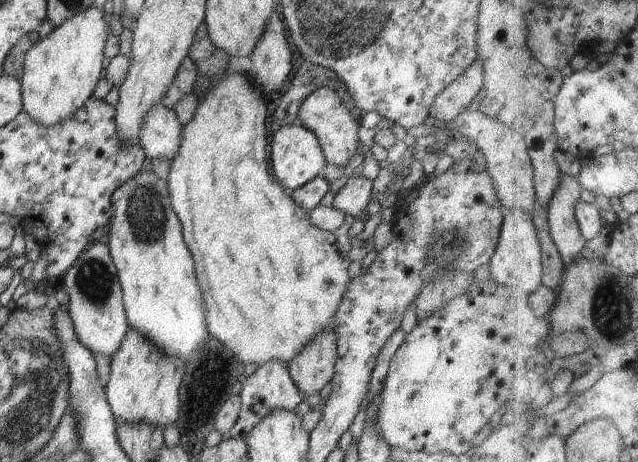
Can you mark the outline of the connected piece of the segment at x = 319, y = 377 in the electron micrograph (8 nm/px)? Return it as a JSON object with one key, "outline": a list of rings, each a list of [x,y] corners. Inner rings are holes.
{"outline":[[[331,328],[321,336],[317,336],[311,344],[305,344],[305,348],[299,350],[299,356],[291,360],[288,374],[301,392],[303,401],[315,392],[320,393],[323,386],[333,379],[335,362],[338,358],[335,340]]]}

